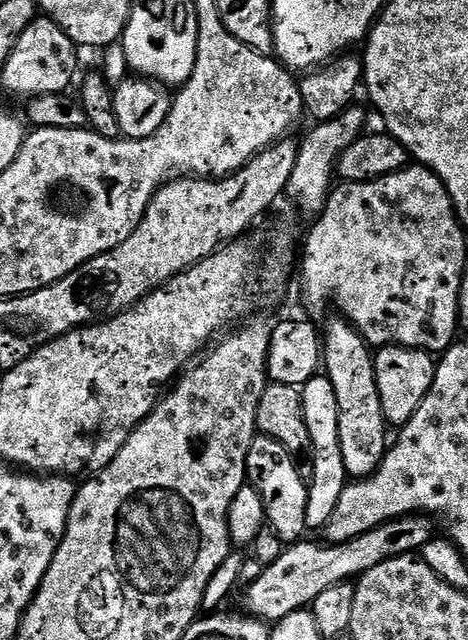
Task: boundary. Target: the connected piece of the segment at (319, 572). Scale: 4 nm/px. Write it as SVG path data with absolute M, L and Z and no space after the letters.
M422 514L402 515L369 529L369 533L361 533L357 537L353 537L347 543L324 545L322 542L319 544L300 541L290 544L271 564L268 562L264 566L261 577L257 577L257 581L253 581L245 589L244 595L247 596L244 597L243 603L247 606L246 614L260 621L278 621L289 617L289 613L310 608L311 603L317 601L317 597L321 597L321 593L325 593L325 589L354 580L356 577L364 575L369 569L373 569L373 565L381 565L381 561L386 559L395 559L398 555L418 552L433 537L431 523L432 520Z

